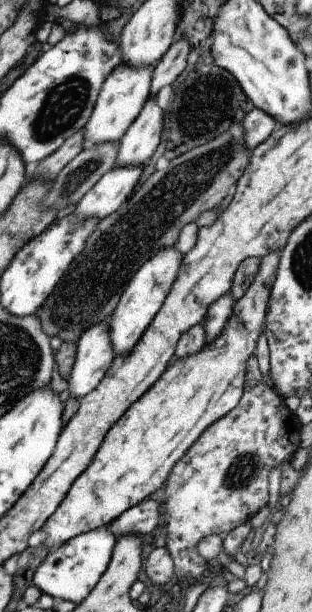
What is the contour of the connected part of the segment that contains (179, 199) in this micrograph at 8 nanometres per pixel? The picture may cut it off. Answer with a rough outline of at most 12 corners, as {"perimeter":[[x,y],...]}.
{"perimeter":[[242,123],[146,173],[34,315],[76,344],[232,190]]}

